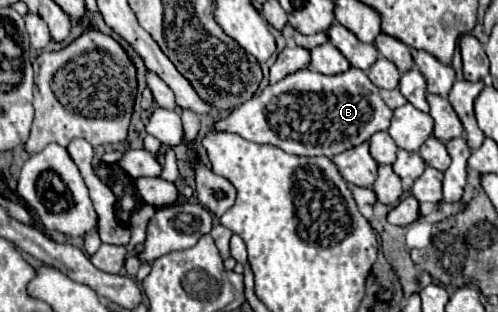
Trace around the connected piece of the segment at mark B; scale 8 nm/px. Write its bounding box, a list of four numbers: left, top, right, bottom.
[217,67,391,157]

